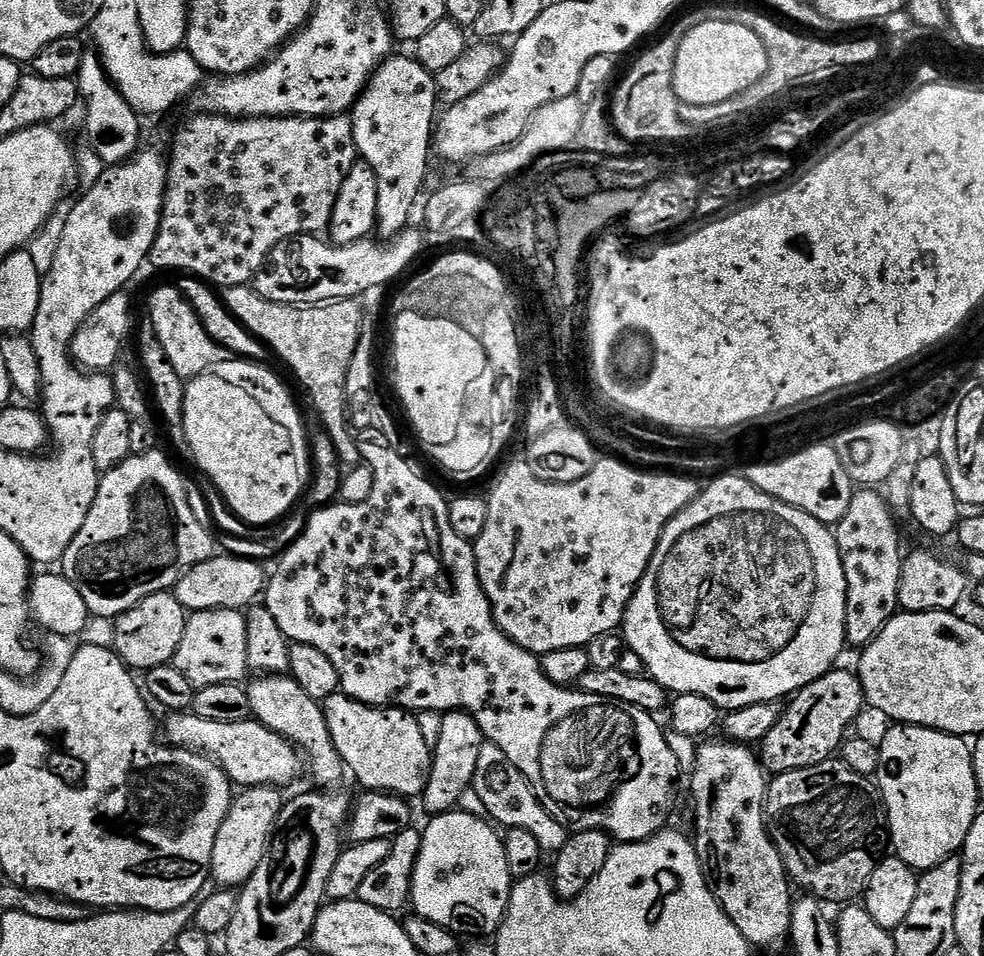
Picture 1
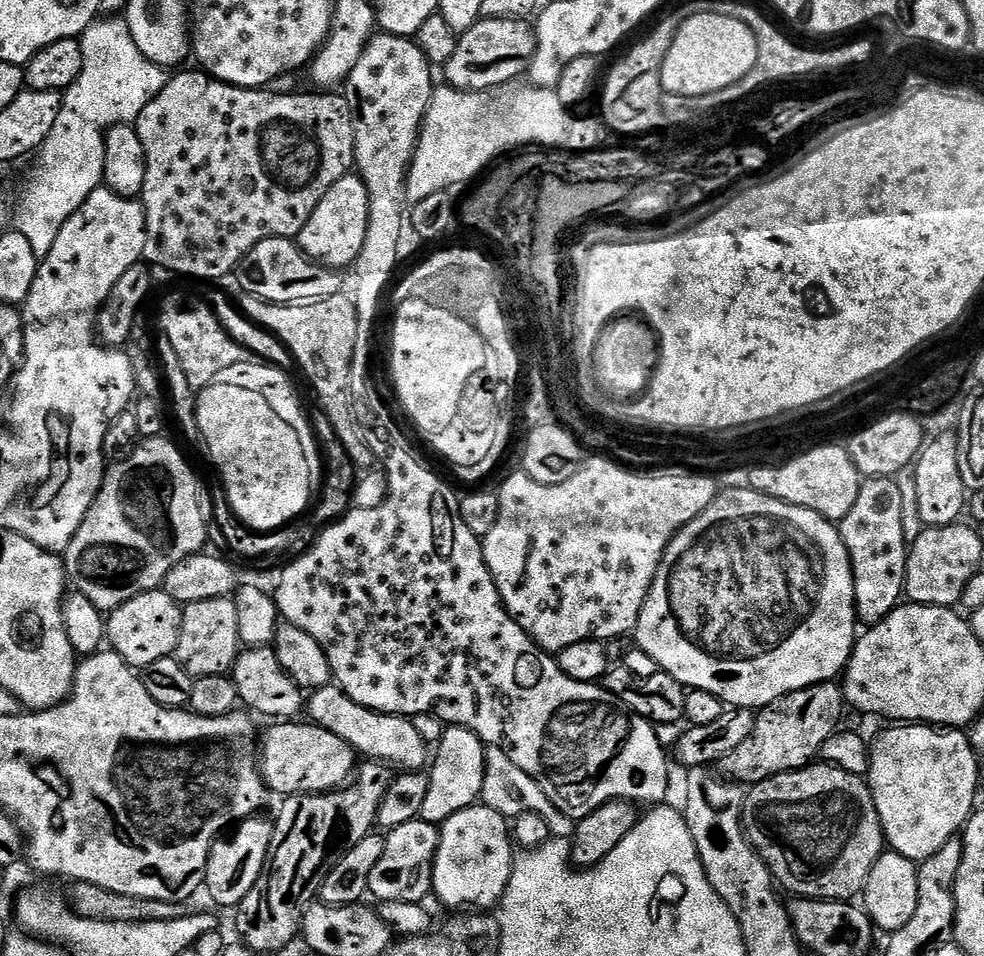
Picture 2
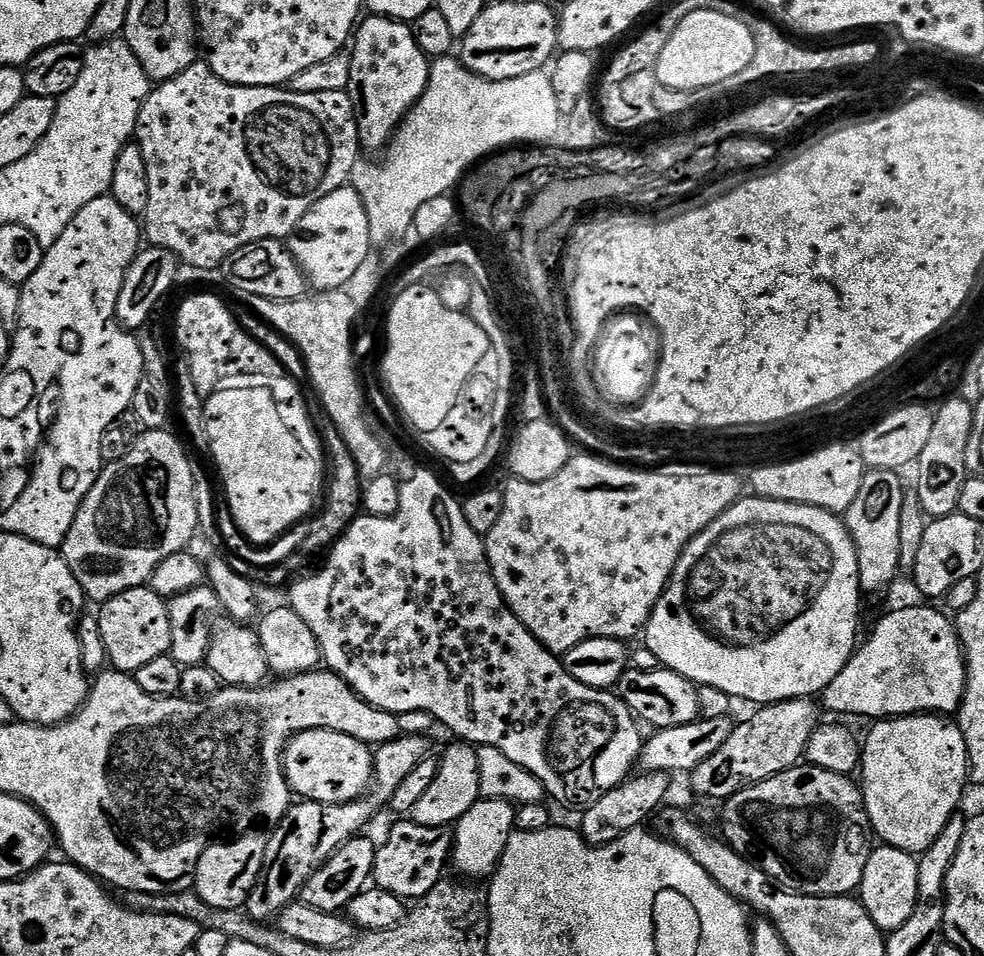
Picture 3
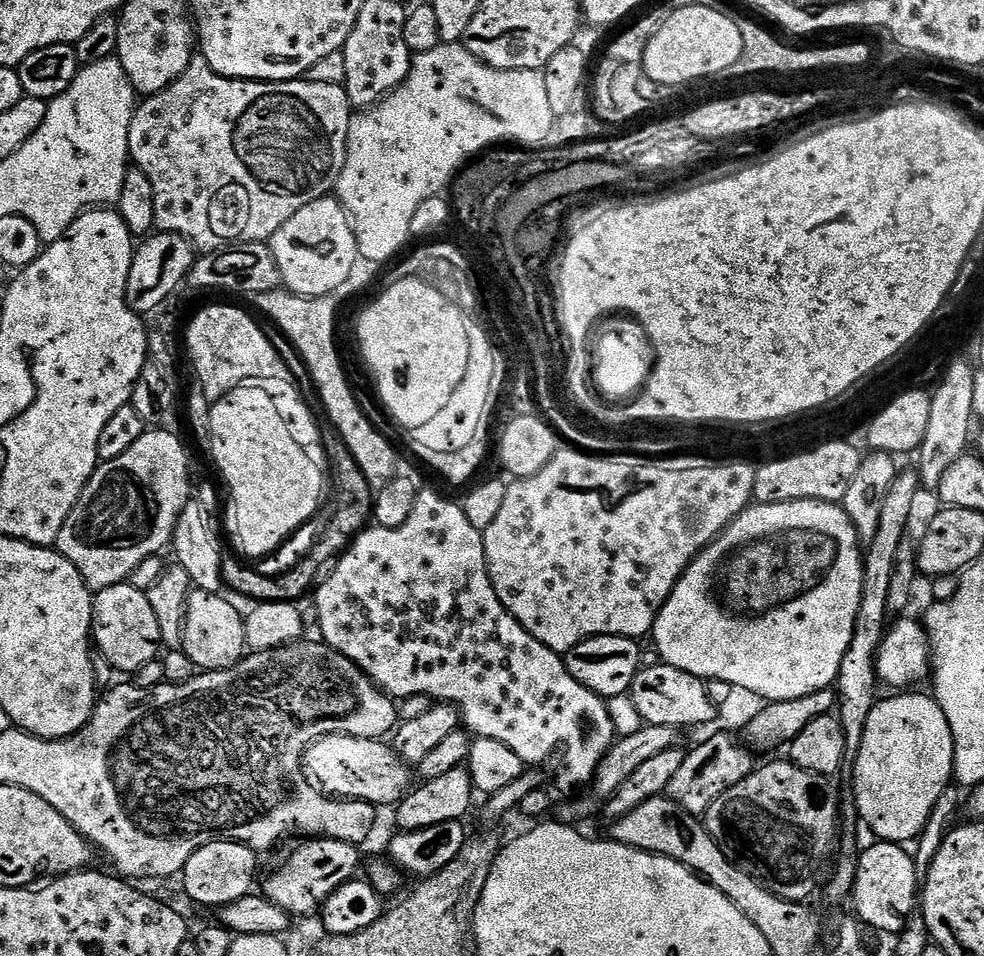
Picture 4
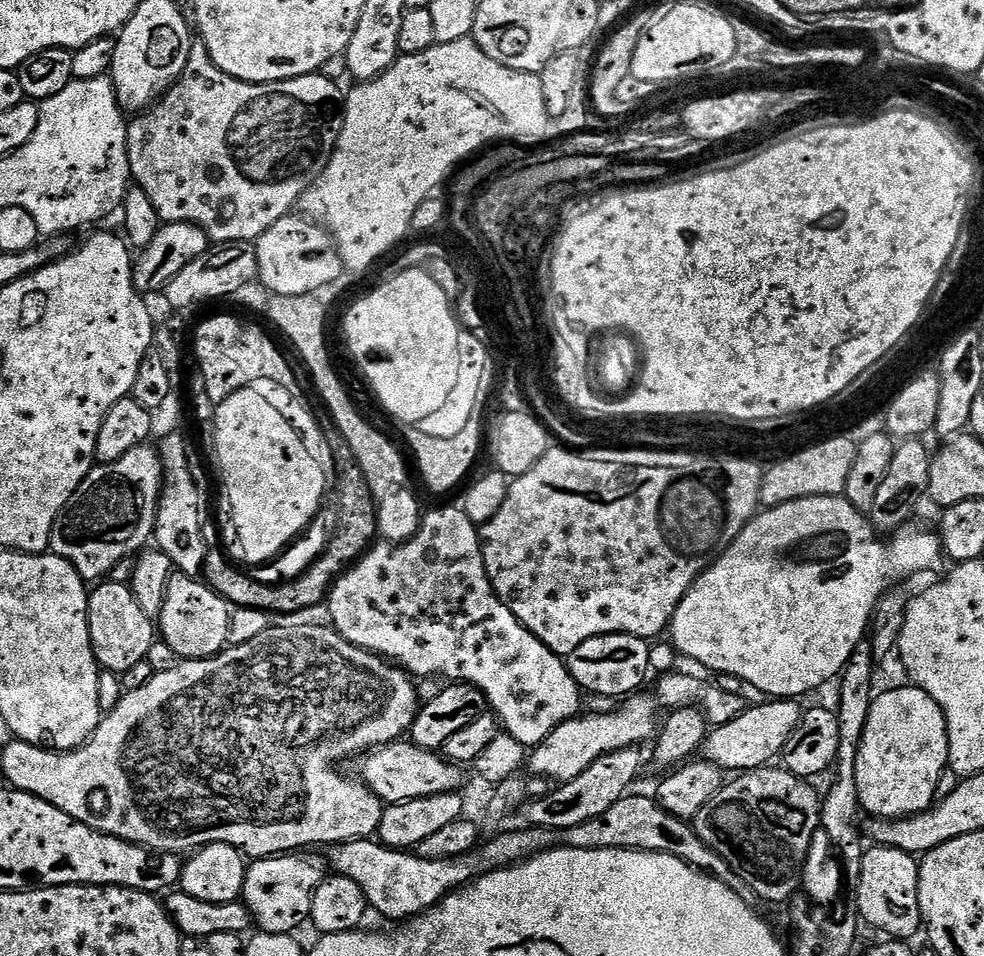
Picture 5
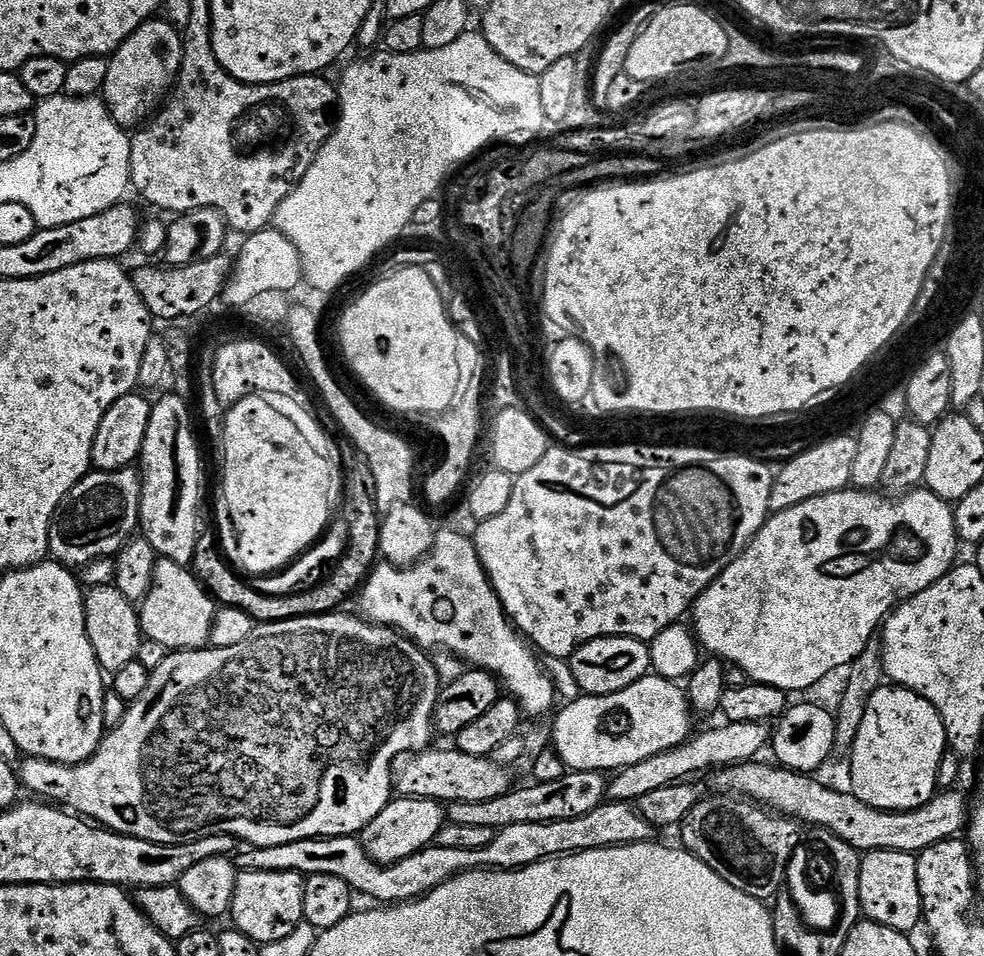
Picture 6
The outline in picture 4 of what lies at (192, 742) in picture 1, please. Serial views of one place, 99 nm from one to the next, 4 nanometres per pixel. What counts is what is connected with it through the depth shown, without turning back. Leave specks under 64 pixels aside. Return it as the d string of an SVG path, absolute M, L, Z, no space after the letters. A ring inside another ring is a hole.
M323 736L321 740L313 740L304 754L304 771L309 780L315 782L327 795L341 800L358 800L365 804L399 805L408 795L414 781L408 771L409 765L402 759L391 743L383 739L362 738L361 736Z

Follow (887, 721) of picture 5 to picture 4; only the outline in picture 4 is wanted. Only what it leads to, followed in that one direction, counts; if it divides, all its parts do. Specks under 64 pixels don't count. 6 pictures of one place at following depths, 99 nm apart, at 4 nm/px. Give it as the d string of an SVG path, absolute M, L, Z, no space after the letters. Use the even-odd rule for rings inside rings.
M904 690L877 699L866 718L862 746L855 753L856 797L854 803L859 819L868 823L875 839L889 844L903 845L904 840L915 841L930 822L931 812L942 792L954 780L954 738L942 706L931 695L923 696L920 690Z

